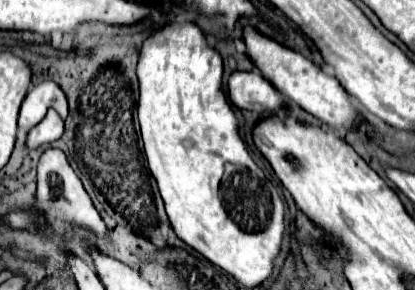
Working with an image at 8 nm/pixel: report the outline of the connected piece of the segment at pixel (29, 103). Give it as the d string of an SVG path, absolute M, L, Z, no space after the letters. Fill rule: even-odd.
M44 81L44 83L30 87L20 107L20 119L18 119L20 131L28 133L34 125L38 125L38 121L42 121L42 117L46 117L48 109L58 111L62 119L68 117L66 95L54 81Z

